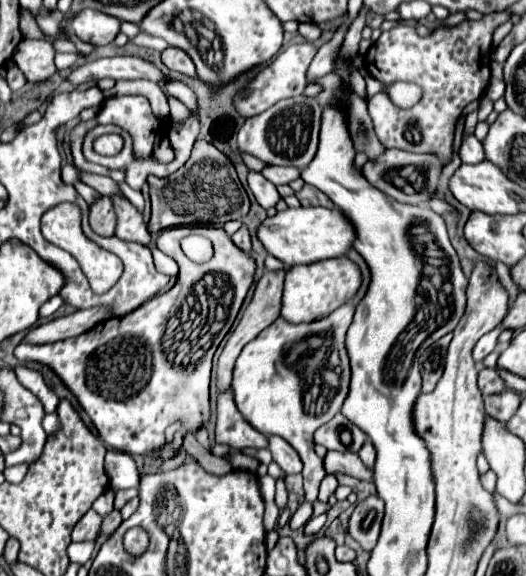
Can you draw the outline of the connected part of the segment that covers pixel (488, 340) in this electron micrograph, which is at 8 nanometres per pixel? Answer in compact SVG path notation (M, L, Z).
M498 326L498 328L494 328L494 330L490 330L488 334L484 334L478 342L476 342L476 346L474 346L474 350L472 350L472 356L474 356L474 360L476 362L482 362L492 350L494 350L494 346L496 346L496 342L498 342L498 334L502 332L502 328Z

